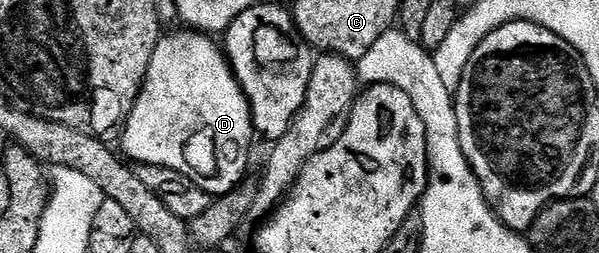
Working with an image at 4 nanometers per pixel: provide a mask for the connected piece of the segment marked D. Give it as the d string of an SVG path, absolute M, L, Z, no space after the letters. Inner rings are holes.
M188 28L181 29L181 31L181 34L165 33L161 37L160 43L154 48L152 59L148 61L148 71L144 77L144 84L140 87L140 94L136 98L136 103L132 105L132 111L128 113L127 119L122 126L122 131L124 130L124 150L122 149L122 154L125 159L131 160L136 164L165 166L168 170L178 172L182 176L189 178L194 184L198 184L198 188L202 188L210 196L229 194L231 190L241 185L246 178L244 169L248 166L248 141L254 138L252 113L248 107L244 90L241 89L235 75L232 73L223 49L217 43L215 46L212 43L215 41L203 32L193 32Z

